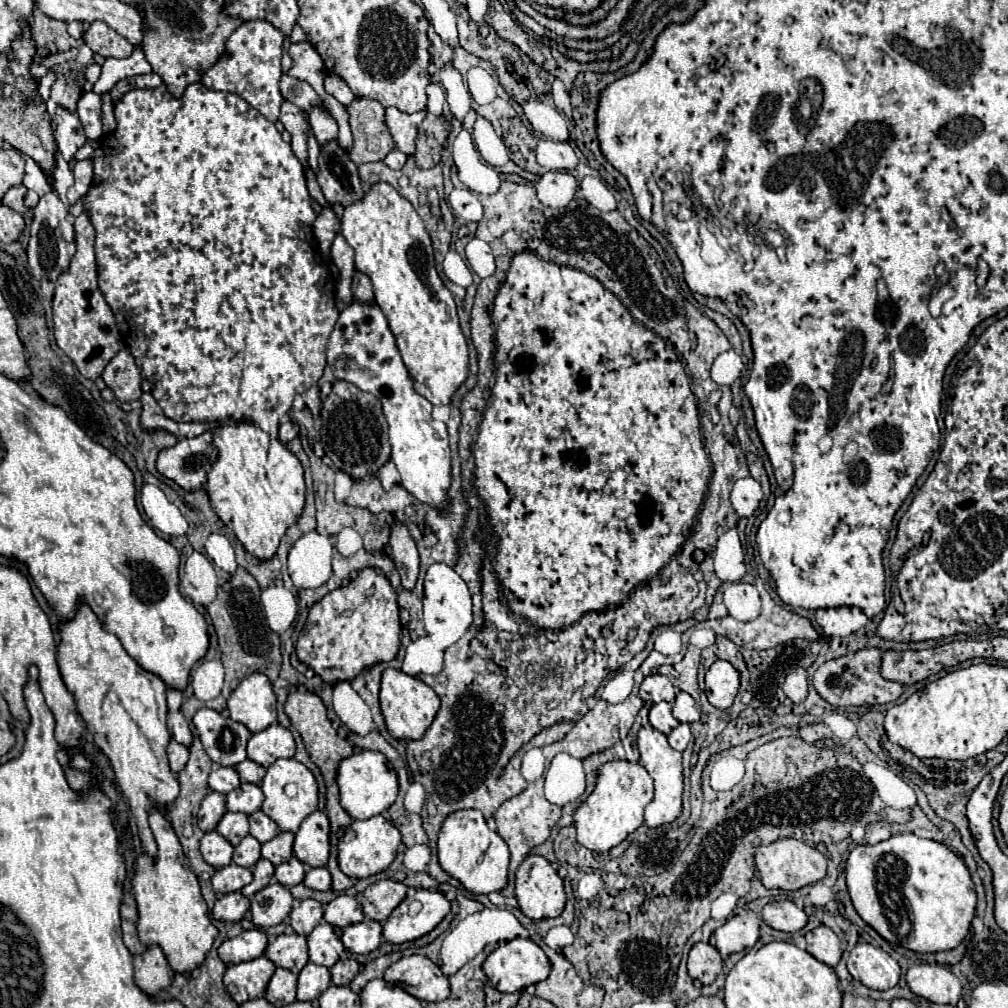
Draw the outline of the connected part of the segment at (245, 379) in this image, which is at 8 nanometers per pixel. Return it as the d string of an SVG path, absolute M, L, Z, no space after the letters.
M192 83L186 87L184 95L180 99L176 99L174 95L168 93L166 85L160 85L158 89L134 89L134 91L128 91L122 101L114 107L114 115L116 115L116 121L118 121L118 127L114 133L108 133L104 135L100 141L98 141L98 149L96 149L96 155L92 157L94 161L94 183L88 191L88 195L84 197L84 207L92 213L92 225L96 227L96 263L98 263L98 287L100 291L104 293L104 299L106 303L112 307L112 313L116 317L116 325L120 329L120 335L122 339L128 339L126 341L126 347L130 349L130 353L134 355L136 363L140 365L142 369L142 375L150 381L154 381L154 399L158 401L158 405L162 407L164 415L172 421L200 421L200 422L213 422L214 419L218 421L224 421L224 427L216 427L214 429L214 445L218 447L218 461L212 465L212 471L208 473L208 483L206 483L206 493L210 497L210 503L216 511L216 515L224 521L224 525L232 531L232 535L238 539L238 543L258 561L270 561L278 549L278 543L280 539L284 537L284 533L288 531L288 527L296 525L300 515L302 515L302 509L304 509L304 473L302 473L302 465L300 461L286 449L286 445L282 445L278 441L278 425L280 425L280 417L286 415L290 411L290 405L292 405L292 399L294 395L300 395L304 393L306 389L310 389L312 385L318 383L318 379L322 377L322 371L326 367L326 343L328 343L328 337L338 321L338 311L334 307L336 303L336 283L332 281L332 277L328 275L326 267L322 265L320 261L320 251L318 251L318 243L316 243L316 237L312 233L312 223L316 219L316 213L312 211L310 207L310 195L308 195L308 189L306 189L306 177L304 177L304 169L300 165L300 161L296 159L296 155L292 153L290 149L290 143L286 143L282 137L280 137L280 131L274 127L274 123L270 123L268 119L264 119L264 115L260 111L256 111L254 107L250 107L244 99L240 99L238 95L234 93L224 93L224 91L212 91L208 87L200 87L200 83Z

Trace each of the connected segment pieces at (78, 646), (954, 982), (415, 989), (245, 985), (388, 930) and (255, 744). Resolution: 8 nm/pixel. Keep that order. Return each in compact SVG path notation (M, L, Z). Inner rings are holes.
M80 601L76 615L58 625L58 667L68 691L74 693L78 711L88 723L94 743L110 759L116 783L128 797L140 847L156 855L156 843L148 827L148 811L156 805L168 805L178 797L178 783L168 767L166 745L170 733L166 729L166 683L148 673L122 647L116 635L104 631L98 615Z
M914 965L906 973L906 981L916 995L932 1003L956 1005L962 993L960 981L944 965Z
M424 955L402 957L386 969L384 981L400 985L404 991L426 1003L444 1001L450 995L448 979L442 975L440 967Z
M266 957L228 965L224 973L224 987L230 993L230 997L240 1005L248 999L262 997L274 971L276 971L276 965Z
M416 889L412 891L382 923L382 935L388 943L406 943L430 933L450 911L448 899L438 891ZM410 901L420 901L422 909L418 915L408 915Z
M270 725L268 729L254 733L248 741L248 759L260 763L262 767L270 767L280 757L294 757L296 743L292 733L282 725Z

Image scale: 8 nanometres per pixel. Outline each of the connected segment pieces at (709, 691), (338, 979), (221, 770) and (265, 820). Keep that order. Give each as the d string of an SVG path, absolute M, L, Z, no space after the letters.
M716 661L706 671L706 697L718 709L730 709L740 687L740 675L728 661Z
M338 959L336 965L330 969L332 983L346 987L354 979L354 975L358 973L358 969L360 969L360 965L354 959Z
M214 767L208 777L208 785L212 791L226 795L240 785L240 779L232 767Z
M262 811L252 813L252 815L248 817L248 821L250 821L250 835L252 835L254 839L258 839L260 843L266 843L266 841L274 839L274 837L280 833L280 831L278 831L278 825L276 825L268 815L264 815Z

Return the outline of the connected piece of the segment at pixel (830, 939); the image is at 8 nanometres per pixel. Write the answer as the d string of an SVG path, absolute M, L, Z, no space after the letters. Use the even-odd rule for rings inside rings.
M818 927L810 933L806 933L806 951L816 957L818 961L826 963L828 967L836 967L836 963L842 957L842 949L840 949L840 941L834 935L832 929L828 927Z

